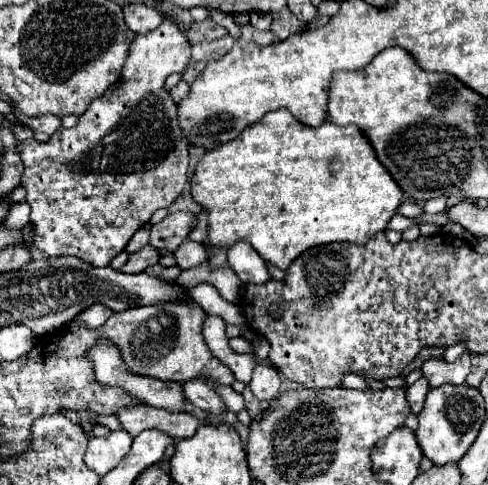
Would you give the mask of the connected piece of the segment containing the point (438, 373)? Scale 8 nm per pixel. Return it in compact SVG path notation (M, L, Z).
M462 354L456 362L444 362L444 358L428 358L422 364L422 374L424 374L424 378L428 380L428 384L432 388L442 386L446 382L450 382L450 384L464 384L468 372L470 372L470 354Z

